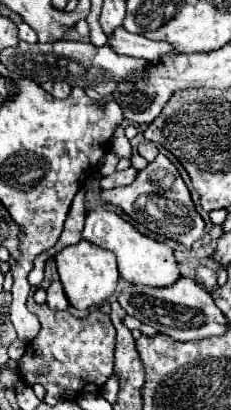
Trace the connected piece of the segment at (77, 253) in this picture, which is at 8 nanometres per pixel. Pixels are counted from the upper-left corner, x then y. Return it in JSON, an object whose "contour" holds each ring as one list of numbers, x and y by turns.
{"contour":[[80,240,78,244,62,248,54,256,54,260,56,260,56,268,60,274,64,292,74,308,88,310,90,306,100,306,102,302,108,300,110,294,114,294,120,274,116,268,116,256,110,250,104,250,88,240]]}

